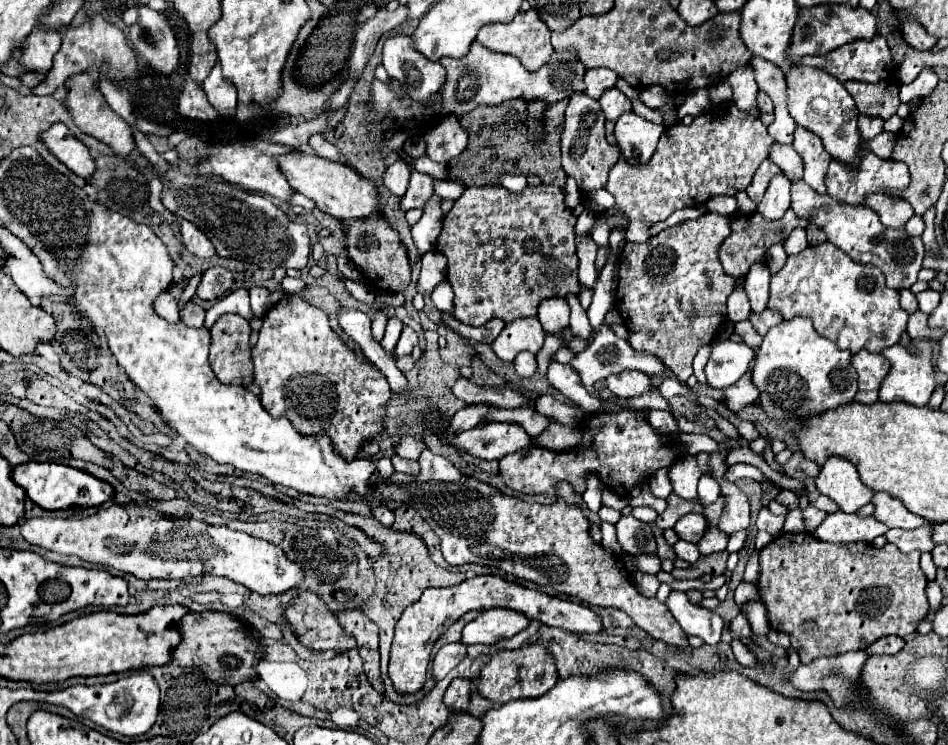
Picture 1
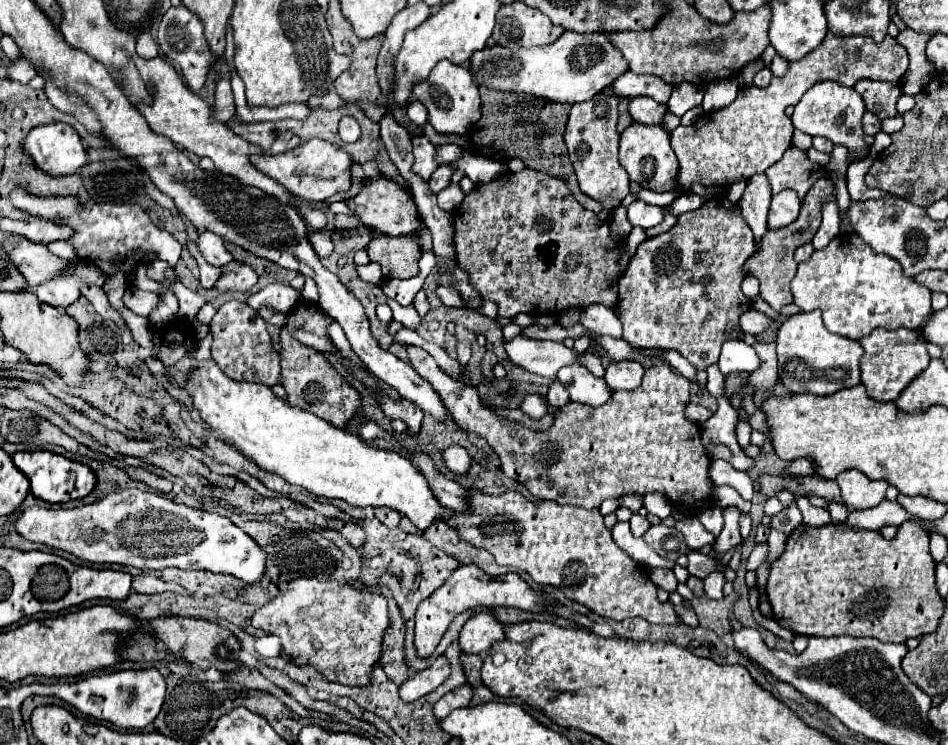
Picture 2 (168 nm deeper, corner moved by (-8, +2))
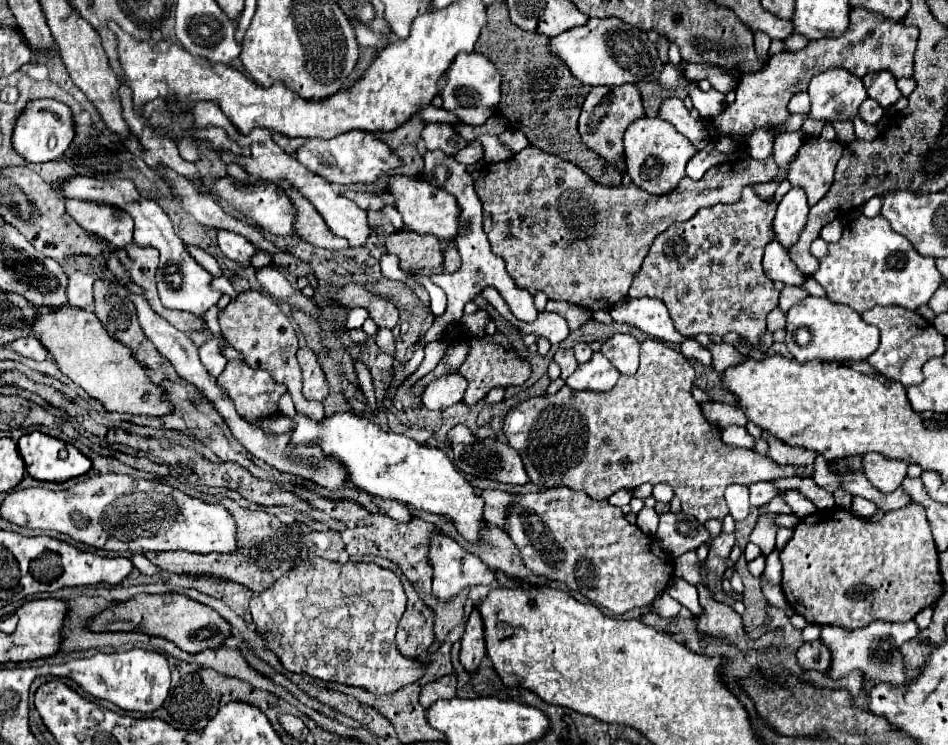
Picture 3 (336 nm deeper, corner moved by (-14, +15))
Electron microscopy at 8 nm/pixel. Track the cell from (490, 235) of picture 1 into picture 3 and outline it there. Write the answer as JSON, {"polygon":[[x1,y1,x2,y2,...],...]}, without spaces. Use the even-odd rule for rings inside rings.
{"polygon":[[528,146,518,152,514,160,484,164,478,172,478,178,474,180,474,190,484,208,484,232,488,234,492,252,504,260,506,272,510,274,514,284,528,290,532,296,536,292,544,292,550,300,570,302,594,312,610,310,616,302,626,298,628,288,642,266,642,260,646,258,654,238,662,230,666,230,674,222,690,220,700,208,738,202,744,186,786,180,788,166,790,162,786,164,786,168,780,168,774,162,774,156,770,156,770,160,766,162,754,158,750,158,748,162,732,160,712,166,698,182,684,176,682,184,678,184,676,190,662,196,652,196,640,190,636,184,620,184,618,188,594,184,594,180,590,180,576,164,542,152,540,148]]}

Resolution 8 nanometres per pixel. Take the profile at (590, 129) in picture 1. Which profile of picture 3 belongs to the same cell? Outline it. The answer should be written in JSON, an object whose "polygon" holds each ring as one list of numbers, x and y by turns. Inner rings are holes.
{"polygon":[[624,84,624,86,598,86,592,88,590,94,586,96,586,102,582,106,582,114,580,114,580,124,578,124,578,132,582,136,582,142,592,148,594,152,598,152,600,156,604,156,608,162,614,162,616,168,624,174,626,170,626,162,622,162,622,136,626,132,626,128,634,122,644,118,644,104,642,104,642,94,638,92,636,84]]}

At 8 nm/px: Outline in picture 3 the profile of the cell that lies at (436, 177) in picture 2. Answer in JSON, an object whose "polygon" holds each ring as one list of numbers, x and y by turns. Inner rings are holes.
{"polygon":[[470,142,466,148,462,148,456,156,454,156,458,162,462,162,462,164,474,164,474,162,478,162,478,160,482,160,484,158,484,150,482,150,482,144,480,142]]}

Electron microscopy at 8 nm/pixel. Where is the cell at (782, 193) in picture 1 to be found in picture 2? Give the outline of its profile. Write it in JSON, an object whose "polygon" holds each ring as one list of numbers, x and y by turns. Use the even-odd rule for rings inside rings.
{"polygon":[[784,189,772,197,770,213,768,213,768,227,780,229,790,225,800,211,800,199,796,197,794,189]]}

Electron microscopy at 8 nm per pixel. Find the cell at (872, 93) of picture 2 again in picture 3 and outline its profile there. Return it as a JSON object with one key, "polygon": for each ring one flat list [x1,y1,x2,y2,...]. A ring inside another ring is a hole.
{"polygon":[[870,72,862,80,868,90,868,96,876,100,882,108,892,106,902,96,896,86,896,78,890,72]]}

